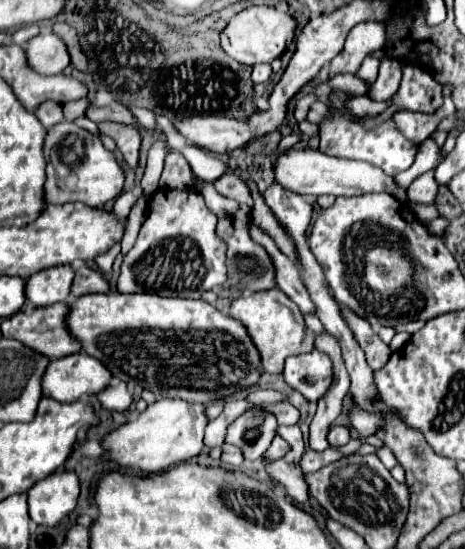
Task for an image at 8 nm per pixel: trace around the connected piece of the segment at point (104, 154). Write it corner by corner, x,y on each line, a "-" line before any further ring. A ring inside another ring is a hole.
62,121
48,129
44,139
44,155
52,163
52,175
44,183
46,203
68,203
80,201
88,207
102,207
104,203
116,199
124,185
124,171
116,163
114,153
110,153
102,141
80,129
76,123

